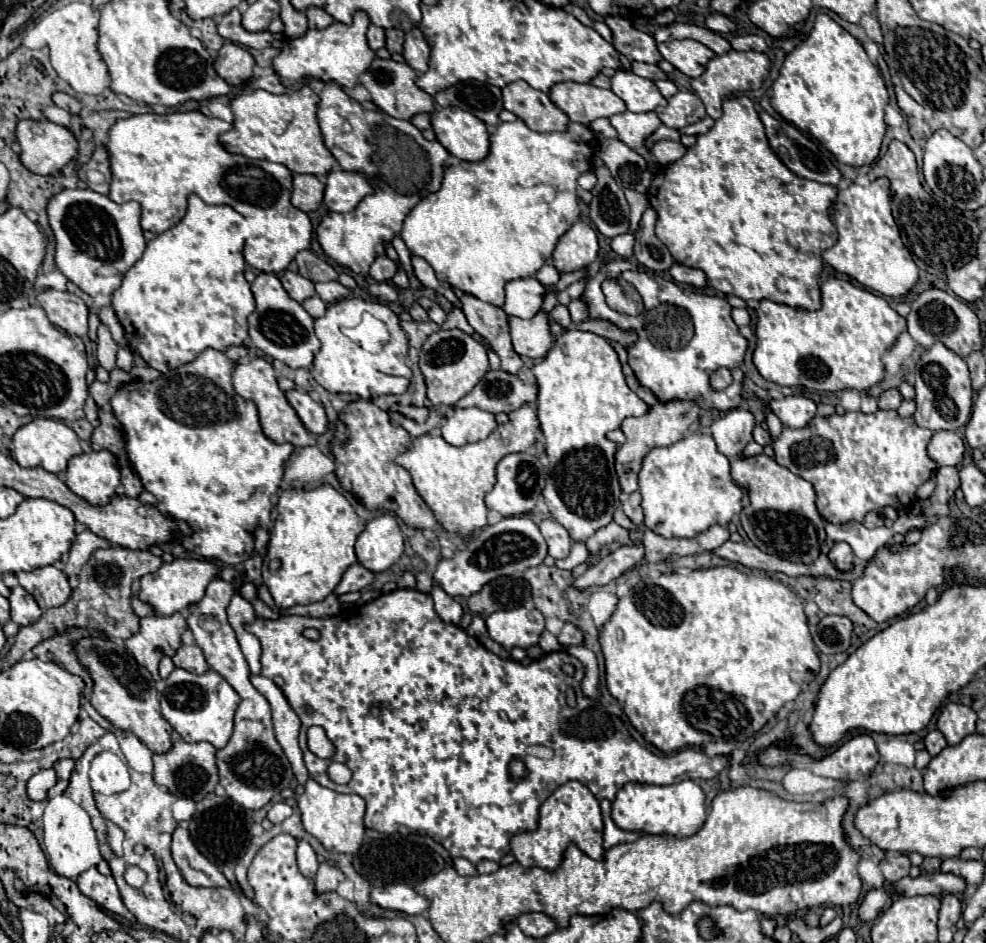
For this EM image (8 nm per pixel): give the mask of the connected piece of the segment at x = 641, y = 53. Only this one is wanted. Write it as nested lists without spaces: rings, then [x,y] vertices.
[[[606,16],[606,26],[612,30],[612,44],[618,54],[626,56],[630,62],[656,64],[662,56],[656,50],[656,40],[646,32],[636,30],[630,20],[620,16]]]

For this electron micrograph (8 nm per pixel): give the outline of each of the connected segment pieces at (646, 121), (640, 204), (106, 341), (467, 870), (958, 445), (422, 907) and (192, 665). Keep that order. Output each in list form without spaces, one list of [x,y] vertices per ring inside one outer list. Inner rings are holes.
[[[622,112],[616,116],[610,116],[612,126],[618,132],[618,138],[636,148],[640,154],[648,154],[648,150],[642,146],[644,138],[648,138],[662,122],[656,116],[656,112],[644,112],[644,114],[634,114],[634,112]]]
[[[624,188],[624,196],[630,204],[630,228],[636,230],[642,212],[648,208],[648,198],[644,194],[640,194],[636,190],[628,190],[628,188]]]
[[[104,324],[98,326],[98,338],[96,338],[96,356],[98,356],[98,364],[113,370],[116,367],[116,354],[118,344],[112,340],[108,328]]]
[[[452,858],[452,866],[456,868],[456,872],[466,874],[466,876],[476,876],[478,874],[476,866],[470,860],[466,860],[466,858]]]
[[[936,432],[928,444],[928,454],[938,466],[958,466],[964,456],[964,442],[956,432]]]
[[[386,884],[372,888],[372,902],[382,908],[406,912],[406,914],[424,914],[430,908],[430,900],[418,894],[408,884]]]
[[[182,644],[174,654],[174,666],[184,668],[194,674],[202,674],[208,670],[208,664],[204,660],[204,652],[198,644]]]

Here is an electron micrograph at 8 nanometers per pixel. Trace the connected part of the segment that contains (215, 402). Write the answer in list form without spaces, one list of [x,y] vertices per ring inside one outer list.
[[[204,350],[196,360],[162,374],[152,382],[132,380],[110,398],[112,412],[124,428],[128,458],[142,486],[158,498],[158,510],[188,522],[196,532],[182,540],[186,550],[224,564],[240,564],[254,550],[254,528],[268,528],[272,496],[282,482],[284,462],[294,446],[268,440],[258,422],[252,400],[244,400],[232,386],[236,364],[218,350]]]

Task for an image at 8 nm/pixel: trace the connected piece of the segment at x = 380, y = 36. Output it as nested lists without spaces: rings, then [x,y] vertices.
[[[370,24],[366,36],[368,36],[368,46],[370,46],[372,50],[378,50],[378,48],[384,46],[384,28]]]

